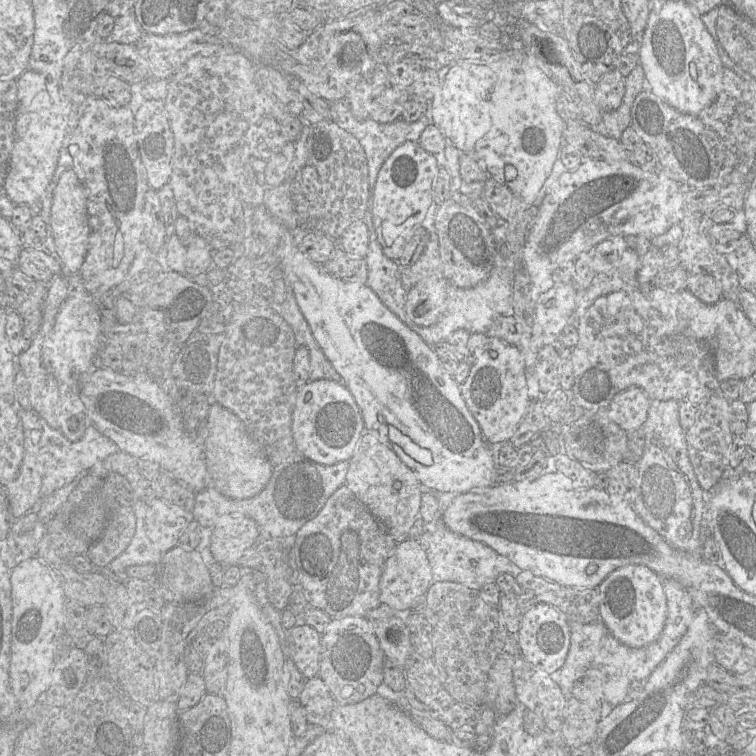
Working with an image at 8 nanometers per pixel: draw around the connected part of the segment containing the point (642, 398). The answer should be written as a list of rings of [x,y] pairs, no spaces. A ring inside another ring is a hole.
[[[631,386],[614,396],[608,411],[611,418],[629,432],[643,427],[650,404],[651,400],[642,388]]]

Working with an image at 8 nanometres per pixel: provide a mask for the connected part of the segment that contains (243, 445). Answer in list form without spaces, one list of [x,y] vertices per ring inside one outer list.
[[[212,399],[206,420],[204,460],[208,473],[208,486],[233,499],[251,498],[260,493],[269,482],[273,467],[243,422],[236,414],[213,402]]]

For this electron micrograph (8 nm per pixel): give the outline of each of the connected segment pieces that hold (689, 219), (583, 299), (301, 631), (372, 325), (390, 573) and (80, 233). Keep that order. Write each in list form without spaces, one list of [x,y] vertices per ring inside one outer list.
[[[746,177],[746,182],[736,185],[684,189],[682,218],[679,222],[682,236],[676,244],[679,250],[680,265],[686,269],[688,274],[708,273],[713,275],[721,282],[722,298],[734,302],[738,302],[741,290],[738,273],[732,270],[725,255],[718,253],[711,244],[707,235],[708,221],[719,208],[742,210],[749,188]]]
[[[628,247],[617,265],[606,273],[596,274],[591,285],[585,290],[578,290],[578,300],[570,324],[578,328],[580,318],[594,301],[604,295],[618,291],[636,291],[643,287],[637,280],[640,256],[636,250]]]
[[[307,624],[295,625],[286,631],[289,653],[298,670],[306,679],[317,676],[320,667],[321,635]]]
[[[264,206],[252,209],[252,224],[255,235],[271,240],[279,249],[284,279],[291,286],[314,339],[354,397],[365,427],[378,431],[425,490],[462,494],[495,484],[497,466],[491,445],[467,408],[460,384],[444,369],[432,346],[387,308],[366,283],[341,280],[324,271],[322,265],[313,263],[296,246],[291,231]]]
[[[411,539],[400,542],[387,559],[380,579],[380,603],[386,604],[399,613],[411,611],[414,601],[425,595],[432,585],[432,571],[426,551]]]
[[[72,169],[64,171],[53,192],[50,224],[55,243],[55,252],[72,273],[79,273],[85,260],[90,237],[86,211],[86,196],[82,184]]]

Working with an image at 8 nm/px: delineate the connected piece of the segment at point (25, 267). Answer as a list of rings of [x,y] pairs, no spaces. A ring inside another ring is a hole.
[[[30,246],[22,248],[17,268],[39,283],[50,283],[60,274],[59,264],[51,254]]]

